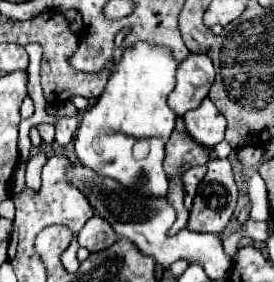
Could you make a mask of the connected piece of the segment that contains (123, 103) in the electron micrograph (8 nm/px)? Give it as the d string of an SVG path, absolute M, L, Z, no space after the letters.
M146 41L126 47L106 83L104 93L80 121L74 137L78 159L100 175L114 177L136 193L166 197L168 179L162 169L162 159L164 145L176 121L176 113L168 107L166 99L176 83L176 67L178 63L172 59L172 51L168 47L150 45Z

